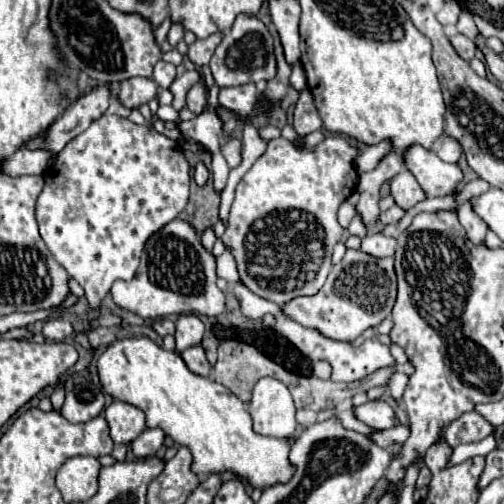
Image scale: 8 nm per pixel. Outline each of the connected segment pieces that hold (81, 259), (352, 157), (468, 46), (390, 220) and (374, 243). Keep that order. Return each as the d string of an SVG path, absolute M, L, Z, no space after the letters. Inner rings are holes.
M104 114L100 116L98 120L94 120L82 134L78 134L76 138L72 138L62 152L56 154L52 166L46 170L44 174L44 188L40 192L40 196L36 198L36 220L38 220L38 228L40 228L40 236L42 240L46 242L48 250L52 252L54 260L58 264L62 264L66 268L66 272L84 288L86 292L86 300L90 302L92 308L98 308L102 298L110 292L112 284L116 280L132 280L134 274L136 274L136 268L140 264L140 256L142 256L142 250L144 250L144 244L148 242L148 238L152 234L156 234L162 226L166 226L168 222L172 222L174 218L178 218L178 214L186 208L186 202L188 202L188 190L190 190L190 164L180 148L180 144L176 140L170 140L168 136L160 134L154 130L154 126L146 124L146 126L140 126L140 124L134 124L130 122L128 118L122 118L122 116L110 116L110 114Z
M326 136L310 152L296 150L288 140L274 138L268 142L266 152L254 162L252 168L244 174L242 184L236 186L236 198L230 210L228 226L222 236L224 244L232 250L242 284L254 294L272 300L276 304L286 304L298 296L314 296L326 282L326 276L332 270L332 250L342 238L342 226L336 220L340 204L356 190L356 158L360 150L354 148L342 136ZM280 188L292 190L292 194L280 194Z
M454 34L454 36L450 36L450 42L452 42L452 46L454 46L454 50L458 52L460 58L464 58L464 60L468 60L468 62L474 58L474 54L476 54L476 44L474 44L470 38L466 38L466 36L462 36L462 34Z
M394 204L390 210L382 212L380 220L382 220L382 224L394 224L394 222L398 222L402 216L404 216L404 210L402 210L400 206L396 206L396 204Z
M368 234L364 240L362 240L362 246L360 246L362 252L370 254L370 256L376 256L376 258L384 258L384 256L394 256L396 252L396 240L394 238L388 238L384 234Z

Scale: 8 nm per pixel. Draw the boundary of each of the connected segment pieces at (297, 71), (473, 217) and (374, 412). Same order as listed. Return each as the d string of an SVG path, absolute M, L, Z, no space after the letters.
M300 62L292 66L290 84L292 84L296 90L304 90L304 88L306 88L306 74L304 74L304 70L302 70L302 64L300 64Z
M470 202L462 204L462 208L458 210L458 218L466 230L466 238L476 246L484 244L484 236L488 232L488 226L486 226L486 222L482 222L482 218L478 218L478 214L474 214L474 210L470 210Z
M372 400L372 402L366 402L358 408L354 408L356 416L366 422L368 426L374 426L374 428L380 428L380 430L386 430L386 428L394 428L398 426L398 418L396 418L396 412L394 408L384 402L384 400Z

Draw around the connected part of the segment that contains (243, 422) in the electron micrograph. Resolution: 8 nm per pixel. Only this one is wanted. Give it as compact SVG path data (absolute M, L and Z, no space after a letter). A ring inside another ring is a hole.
M146 336L122 338L122 340L112 342L100 354L98 376L100 376L100 384L106 394L110 394L114 400L128 402L146 414L148 428L160 428L176 444L190 448L194 456L192 470L198 476L230 470L242 478L248 478L248 482L254 488L268 488L278 482L288 482L290 476L294 474L294 468L288 462L290 442L286 442L284 438L268 438L268 436L256 434L252 430L252 418L244 402L238 396L234 396L226 386L190 372L178 352L168 352Z

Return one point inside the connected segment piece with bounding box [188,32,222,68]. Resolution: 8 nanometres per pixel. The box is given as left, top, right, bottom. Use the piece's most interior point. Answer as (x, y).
(200, 52)

